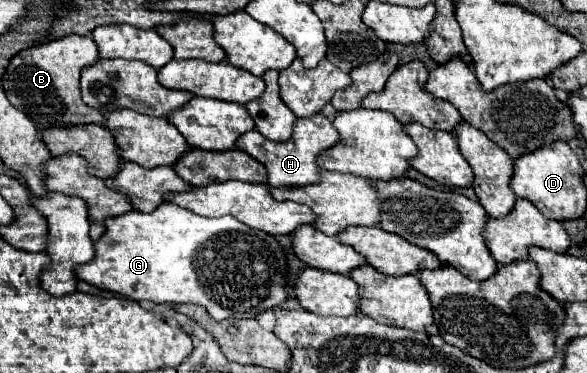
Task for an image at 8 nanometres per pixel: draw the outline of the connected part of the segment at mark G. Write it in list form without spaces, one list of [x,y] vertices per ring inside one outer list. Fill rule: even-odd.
[[[164,202],[164,204],[160,204],[150,214],[132,210],[132,212],[120,214],[116,218],[110,218],[106,222],[106,232],[102,234],[102,238],[98,242],[94,242],[94,248],[96,248],[96,260],[92,260],[92,264],[80,264],[80,266],[76,266],[76,276],[80,280],[92,284],[92,286],[98,286],[102,290],[110,290],[110,292],[116,292],[116,294],[124,294],[126,298],[136,300],[136,302],[148,300],[148,302],[154,302],[154,304],[198,304],[198,306],[204,306],[214,320],[226,320],[226,318],[256,318],[260,312],[272,310],[272,308],[280,306],[288,298],[288,294],[286,294],[288,258],[284,254],[282,244],[272,234],[266,234],[262,230],[248,228],[246,224],[242,224],[240,220],[236,220],[234,216],[206,218],[206,216],[198,216],[198,214],[186,210],[186,208],[180,208],[180,206],[172,204],[172,202]]]

